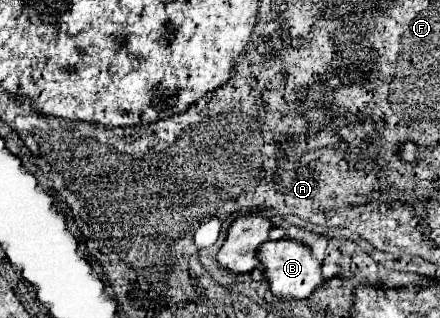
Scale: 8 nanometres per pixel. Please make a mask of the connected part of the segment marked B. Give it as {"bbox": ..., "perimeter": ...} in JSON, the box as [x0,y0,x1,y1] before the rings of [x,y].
{"bbox":[256,240,324,300],"perimeter":[[[268,240],[256,250],[256,258],[262,264],[264,278],[270,284],[270,292],[276,298],[294,298],[304,300],[308,298],[314,288],[324,284],[324,278],[320,274],[320,262],[308,252],[308,248],[302,242],[296,240]]]}

